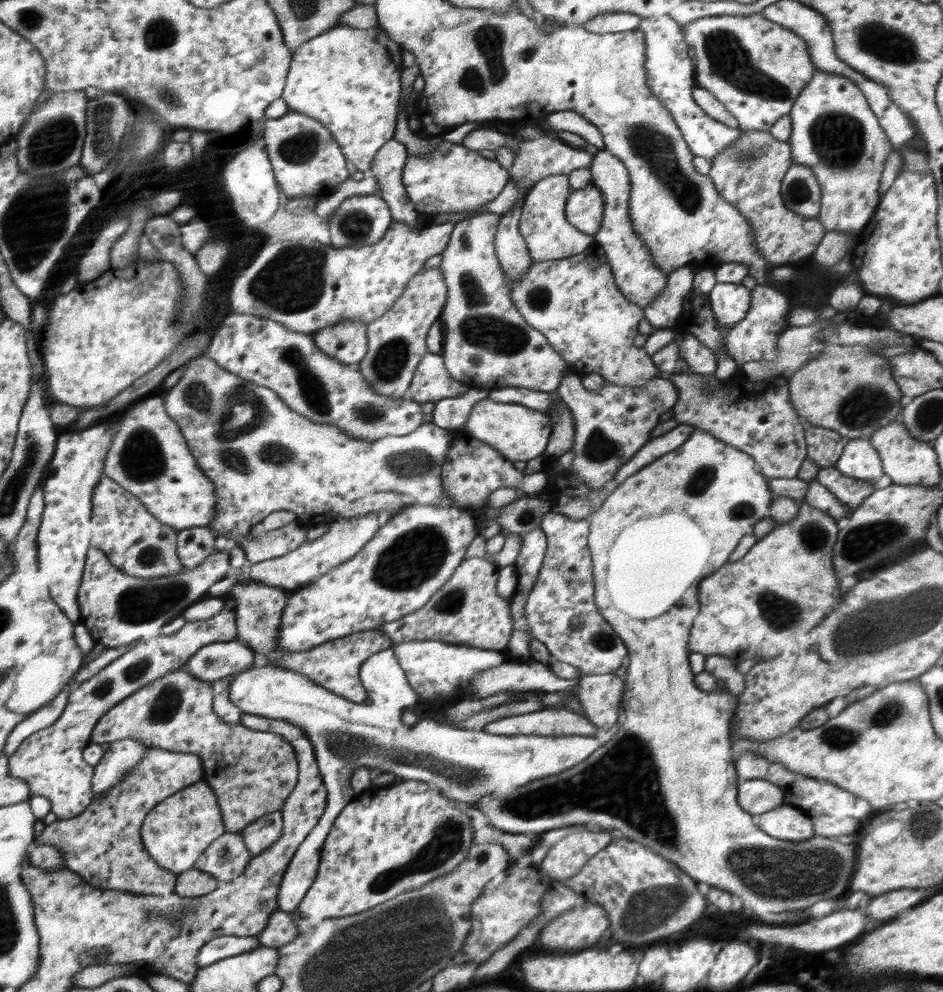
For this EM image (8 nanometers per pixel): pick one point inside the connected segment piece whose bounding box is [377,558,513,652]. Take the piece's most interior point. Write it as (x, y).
(466, 610)

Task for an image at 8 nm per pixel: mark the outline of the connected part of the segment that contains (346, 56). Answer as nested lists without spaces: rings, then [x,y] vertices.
[[[338,24],[321,36],[306,41],[294,53],[281,99],[286,101],[290,110],[319,120],[340,145],[340,150],[353,171],[360,170],[369,175],[377,151],[394,138],[398,111],[404,111],[408,118],[416,111],[419,95],[415,90],[409,90],[409,96],[401,96],[404,72],[401,48],[398,43],[390,41],[378,26],[372,29],[354,29]]]

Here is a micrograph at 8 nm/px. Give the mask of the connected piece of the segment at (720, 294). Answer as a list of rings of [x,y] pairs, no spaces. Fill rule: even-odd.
[[[716,283],[706,296],[724,336],[736,323],[745,319],[751,290],[740,283]]]

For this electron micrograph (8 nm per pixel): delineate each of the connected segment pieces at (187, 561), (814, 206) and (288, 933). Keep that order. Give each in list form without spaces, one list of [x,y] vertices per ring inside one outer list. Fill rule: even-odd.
[[[191,527],[177,531],[176,556],[184,569],[192,570],[214,553],[216,536],[212,529]]]
[[[793,164],[781,182],[784,206],[805,218],[816,218],[821,207],[820,187],[809,166]]]
[[[278,910],[270,917],[266,928],[257,934],[256,938],[264,947],[278,949],[292,942],[298,935],[297,924],[292,920],[291,914]]]

